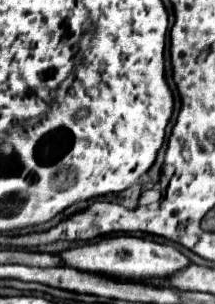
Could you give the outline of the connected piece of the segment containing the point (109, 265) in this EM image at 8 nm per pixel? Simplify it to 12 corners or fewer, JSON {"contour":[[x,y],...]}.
{"contour":[[107,237],[57,253],[71,267],[169,277],[191,261],[171,245]]}

